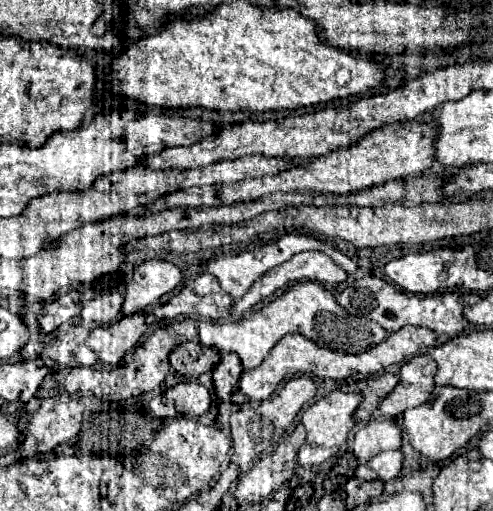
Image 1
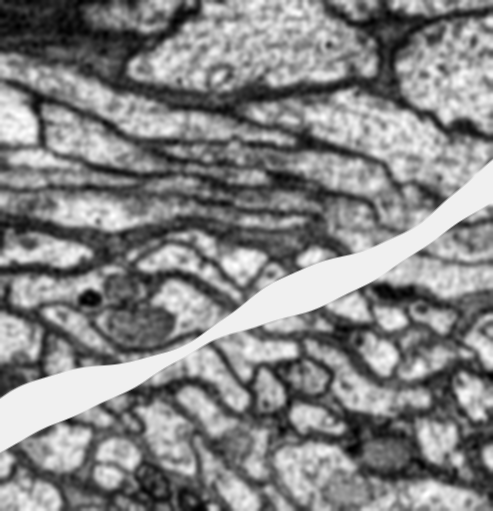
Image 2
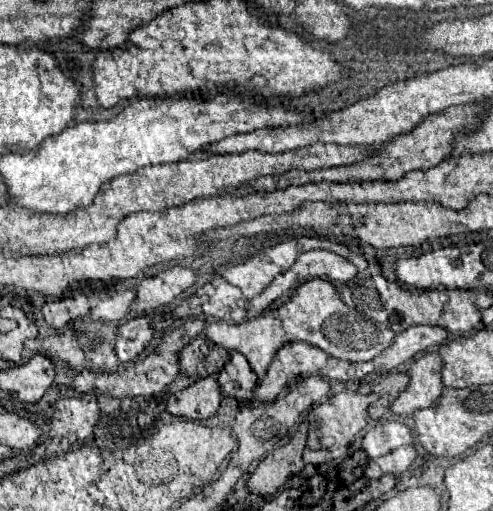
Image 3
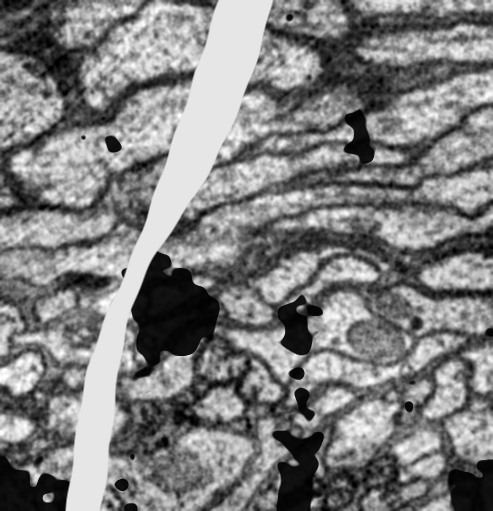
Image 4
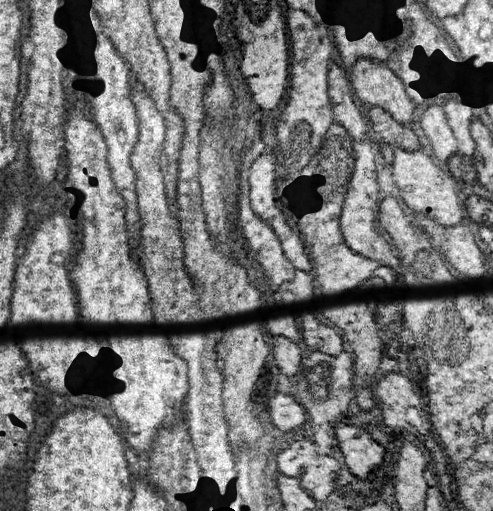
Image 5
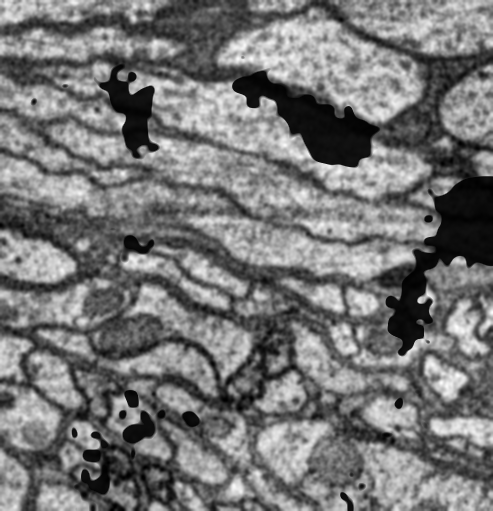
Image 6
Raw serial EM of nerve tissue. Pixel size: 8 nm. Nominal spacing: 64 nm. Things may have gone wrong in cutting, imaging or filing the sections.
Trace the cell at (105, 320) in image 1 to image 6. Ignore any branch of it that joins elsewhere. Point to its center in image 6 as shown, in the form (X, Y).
(360, 304)

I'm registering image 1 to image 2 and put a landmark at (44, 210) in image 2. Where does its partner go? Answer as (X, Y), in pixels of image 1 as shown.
(438, 228)

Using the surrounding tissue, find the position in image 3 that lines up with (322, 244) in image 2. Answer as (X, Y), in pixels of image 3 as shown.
(160, 261)

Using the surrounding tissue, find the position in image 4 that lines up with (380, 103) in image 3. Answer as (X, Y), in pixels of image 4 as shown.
(393, 107)

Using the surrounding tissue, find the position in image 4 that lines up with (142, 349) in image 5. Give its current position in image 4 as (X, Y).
(114, 157)

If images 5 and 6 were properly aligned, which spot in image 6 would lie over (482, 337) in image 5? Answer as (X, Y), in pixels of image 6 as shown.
(335, 498)

